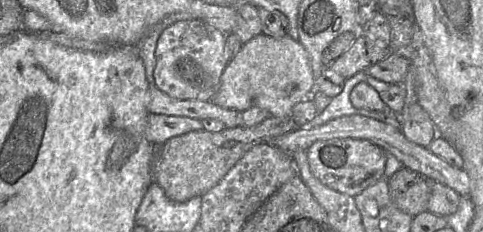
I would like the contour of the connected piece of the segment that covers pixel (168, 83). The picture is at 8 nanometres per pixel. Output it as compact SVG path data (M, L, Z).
M201 19L179 20L160 34L155 50L155 86L170 97L180 100L211 101L228 65L226 36Z

